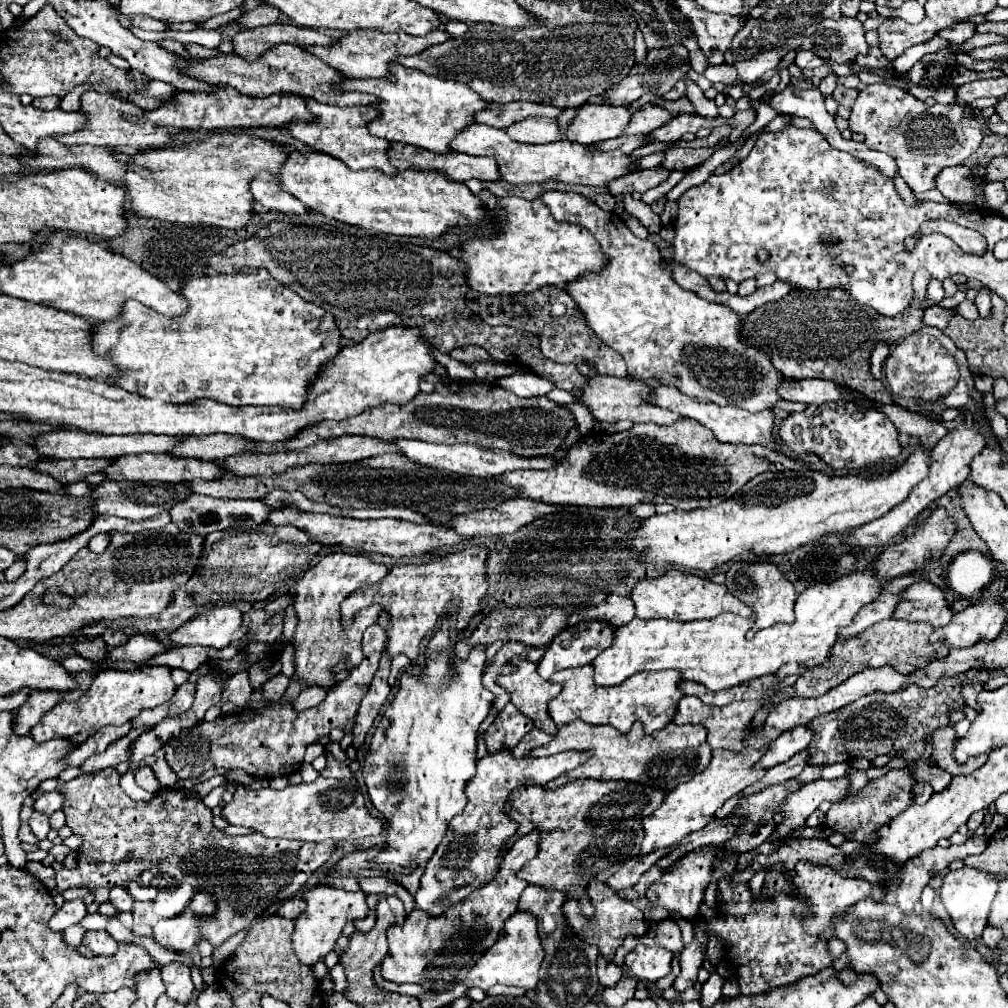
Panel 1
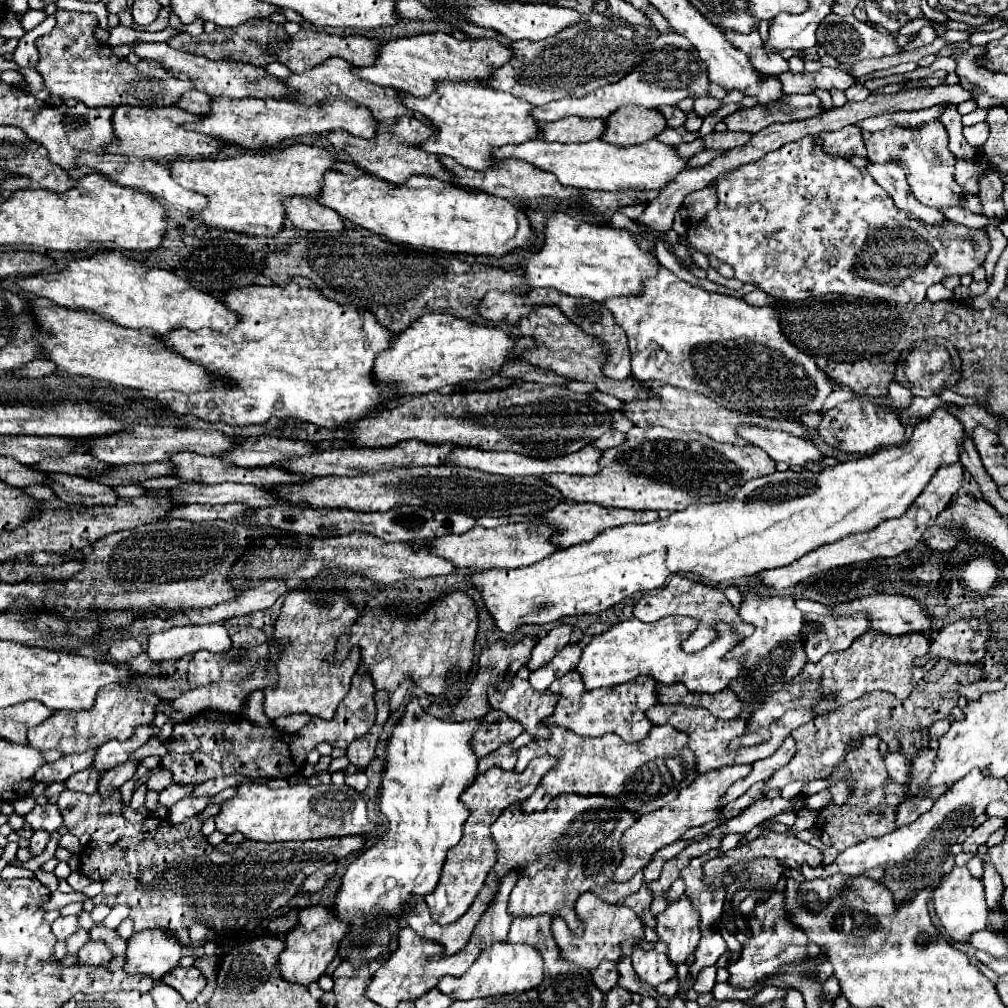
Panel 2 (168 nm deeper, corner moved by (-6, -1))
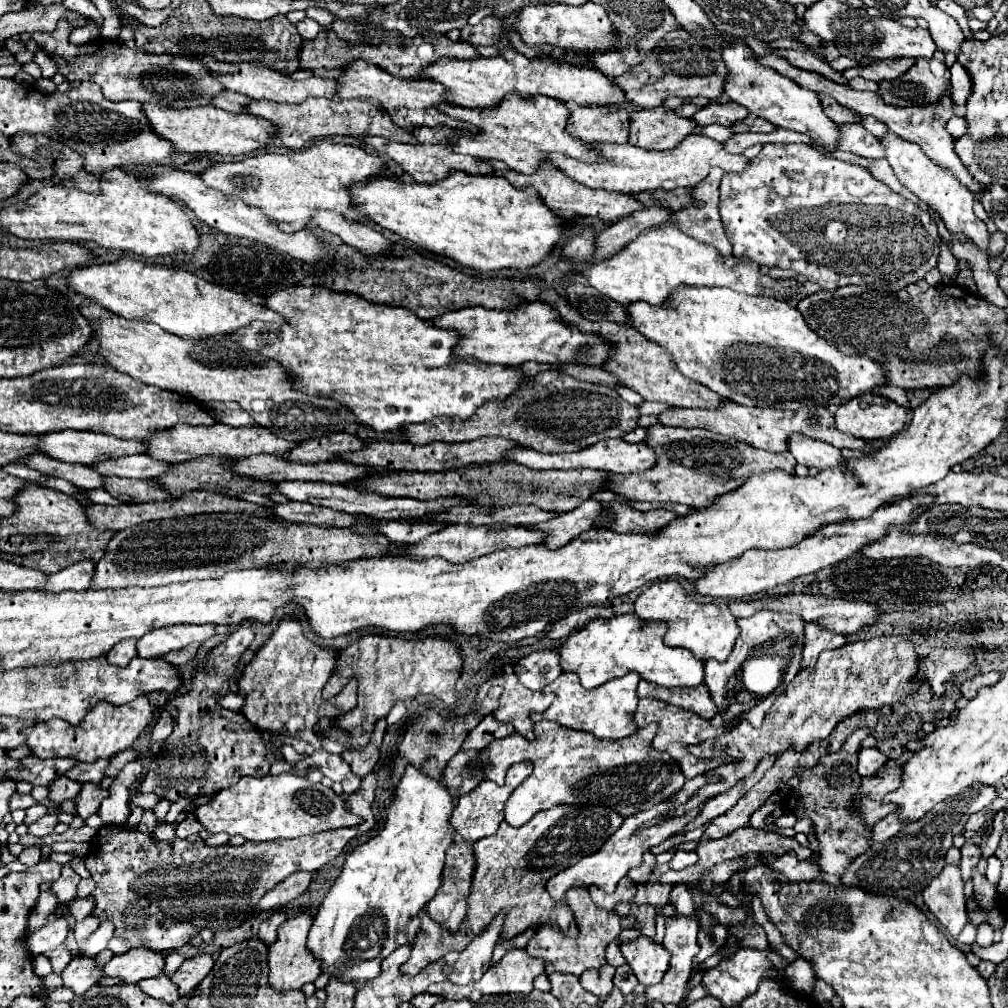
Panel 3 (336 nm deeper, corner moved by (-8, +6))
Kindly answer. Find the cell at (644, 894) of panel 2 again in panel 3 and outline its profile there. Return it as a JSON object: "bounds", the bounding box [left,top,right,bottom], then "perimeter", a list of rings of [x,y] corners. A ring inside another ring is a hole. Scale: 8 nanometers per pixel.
{"bounds":[631,904,657,938],"perimeter":[[[631,904],[631,914],[635,916],[635,930],[641,932],[641,936],[653,938],[655,936],[655,916],[657,910],[653,906],[637,906]]]}

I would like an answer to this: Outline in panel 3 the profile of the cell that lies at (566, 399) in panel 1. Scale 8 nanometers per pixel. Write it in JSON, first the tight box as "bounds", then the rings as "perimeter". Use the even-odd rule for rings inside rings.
{"bounds":[639,402,669,416],"perimeter":[[[643,402],[643,404],[639,406],[639,412],[641,412],[641,414],[655,414],[655,416],[659,416],[659,414],[663,414],[667,408],[669,408],[667,404],[657,404],[657,402]]]}

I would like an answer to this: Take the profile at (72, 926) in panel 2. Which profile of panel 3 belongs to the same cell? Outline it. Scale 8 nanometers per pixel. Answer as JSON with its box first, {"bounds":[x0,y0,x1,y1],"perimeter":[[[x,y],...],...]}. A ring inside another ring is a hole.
{"bounds":[27,916,69,954],"perimeter":[[[59,916],[53,922],[47,922],[41,930],[27,934],[27,950],[31,950],[33,954],[43,954],[43,952],[55,950],[63,944],[67,932],[69,932],[67,920],[63,916]]]}

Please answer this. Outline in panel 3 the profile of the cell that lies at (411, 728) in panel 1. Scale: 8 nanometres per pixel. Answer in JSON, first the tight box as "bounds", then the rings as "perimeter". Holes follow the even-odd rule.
{"bounds":[307,766,453,986],"perimeter":[[[407,766],[405,776],[403,776],[403,780],[401,780],[401,784],[399,784],[399,788],[397,788],[393,800],[391,800],[391,806],[387,808],[387,822],[385,822],[385,828],[383,828],[375,838],[371,838],[369,842],[357,846],[357,848],[347,856],[347,862],[345,862],[345,866],[343,866],[343,870],[341,870],[341,876],[337,878],[337,882],[335,882],[335,884],[331,886],[331,890],[327,892],[325,900],[319,904],[317,916],[315,916],[313,926],[311,926],[311,930],[309,930],[307,950],[321,962],[321,972],[323,972],[323,974],[329,974],[329,976],[337,978],[339,982],[347,982],[347,984],[359,986],[359,984],[363,984],[363,982],[367,982],[367,980],[371,980],[371,978],[375,978],[375,976],[381,974],[381,962],[383,962],[393,950],[397,950],[397,948],[403,946],[403,944],[413,942],[413,938],[415,938],[415,934],[417,934],[417,930],[419,930],[419,916],[417,916],[417,914],[419,914],[419,910],[435,896],[435,892],[437,892],[439,886],[441,886],[441,872],[443,872],[443,864],[445,864],[445,850],[447,850],[449,844],[453,842],[453,830],[451,830],[451,826],[449,826],[449,816],[451,816],[451,812],[453,812],[453,800],[451,800],[451,794],[447,792],[447,788],[443,786],[443,782],[429,778],[427,774],[421,774],[421,770],[417,770],[415,766]],[[373,918],[379,918],[379,920],[383,922],[383,936],[379,936],[379,934],[369,934],[369,928],[371,928]]]}

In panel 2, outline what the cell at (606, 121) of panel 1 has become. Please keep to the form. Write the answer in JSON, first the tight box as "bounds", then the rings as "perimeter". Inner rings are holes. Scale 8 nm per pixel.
{"bounds":[601,105,665,145],"perimeter":[[[627,105],[605,119],[601,139],[613,145],[639,145],[657,137],[663,127],[665,119],[657,109]]]}

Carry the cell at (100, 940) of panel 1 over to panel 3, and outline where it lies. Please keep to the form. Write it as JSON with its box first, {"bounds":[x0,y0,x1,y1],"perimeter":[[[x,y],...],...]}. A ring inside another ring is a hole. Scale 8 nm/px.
{"bounds":[61,956,103,996],"perimeter":[[[79,956],[71,960],[71,964],[61,974],[63,984],[71,988],[75,996],[83,996],[91,986],[99,982],[101,976],[103,976],[103,968],[99,968],[95,960],[87,962],[87,958],[79,958]]]}

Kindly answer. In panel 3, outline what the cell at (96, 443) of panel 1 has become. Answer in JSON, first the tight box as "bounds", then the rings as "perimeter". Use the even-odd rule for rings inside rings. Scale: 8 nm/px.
{"bounds":[147,424,297,464],"perimeter":[[[179,424],[179,426],[175,426],[175,430],[167,430],[167,434],[159,432],[147,444],[151,446],[149,456],[153,456],[157,460],[171,462],[171,464],[195,460],[199,456],[225,456],[225,458],[229,458],[229,456],[231,458],[247,458],[247,456],[255,456],[255,454],[281,456],[297,446],[297,442],[287,442],[283,438],[277,438],[275,434],[271,434],[267,428],[263,428],[259,424],[251,424],[251,426],[229,426],[229,424],[187,426],[187,424]]]}

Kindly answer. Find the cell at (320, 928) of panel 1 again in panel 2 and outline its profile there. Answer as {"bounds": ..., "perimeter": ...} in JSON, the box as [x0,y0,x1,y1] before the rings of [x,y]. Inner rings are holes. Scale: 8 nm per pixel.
{"bounds":[279,903,349,985],"perimeter":[[[317,903],[317,905],[303,907],[299,911],[299,925],[287,933],[287,939],[285,939],[287,947],[279,955],[281,975],[287,981],[301,983],[301,985],[309,985],[311,981],[317,981],[325,973],[327,965],[333,961],[333,957],[337,953],[337,947],[339,947],[337,929],[347,931],[349,925],[337,915],[337,909],[333,909],[333,905]]]}

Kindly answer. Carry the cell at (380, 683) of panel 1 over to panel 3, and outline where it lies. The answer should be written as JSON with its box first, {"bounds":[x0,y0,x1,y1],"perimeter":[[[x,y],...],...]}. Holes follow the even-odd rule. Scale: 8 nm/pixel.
{"bounds":[341,718,387,778],"perimeter":[[[383,718],[375,724],[375,730],[371,734],[371,742],[367,744],[367,750],[347,750],[347,754],[341,754],[343,760],[351,766],[351,772],[355,776],[363,778],[365,774],[369,774],[375,768],[375,764],[379,760],[379,748],[381,748],[385,730],[387,730],[387,724]]]}

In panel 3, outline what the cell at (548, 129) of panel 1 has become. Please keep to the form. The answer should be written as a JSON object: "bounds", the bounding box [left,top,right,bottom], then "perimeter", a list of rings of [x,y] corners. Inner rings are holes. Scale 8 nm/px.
{"bounds":[571,106,629,144],"perimeter":[[[587,106],[571,112],[571,134],[579,134],[585,142],[613,142],[625,144],[629,138],[629,112],[615,106]]]}

